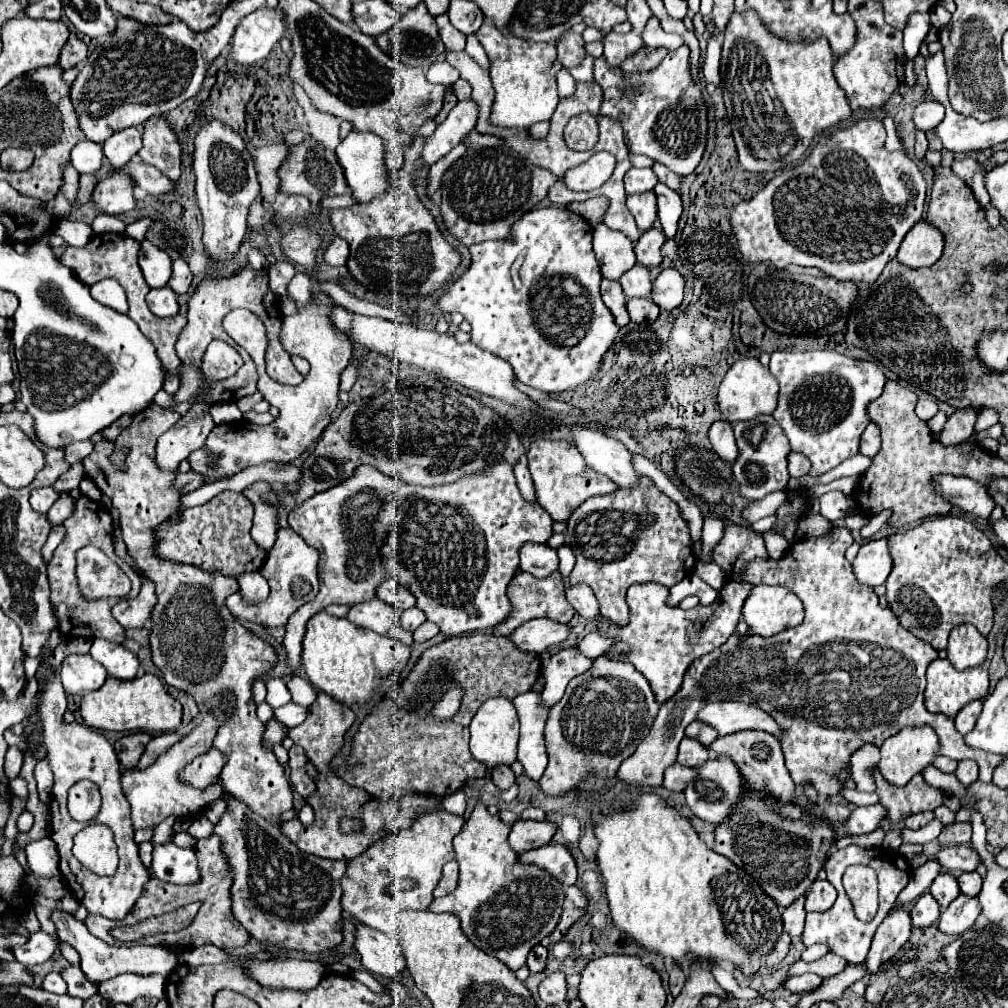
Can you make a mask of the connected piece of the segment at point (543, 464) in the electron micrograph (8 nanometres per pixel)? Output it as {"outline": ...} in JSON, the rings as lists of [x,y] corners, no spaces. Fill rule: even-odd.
{"outline":[[[535,440],[527,452],[529,472],[535,482],[537,502],[551,514],[553,520],[569,518],[569,514],[587,498],[597,494],[611,494],[617,490],[617,484],[595,470],[591,470],[573,442],[567,440]]]}

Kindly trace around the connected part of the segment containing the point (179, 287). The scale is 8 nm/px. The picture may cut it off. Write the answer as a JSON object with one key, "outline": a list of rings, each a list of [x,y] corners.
{"outline":[[[175,260],[175,262],[173,262],[173,274],[171,274],[171,280],[169,280],[167,286],[169,286],[175,294],[183,296],[183,294],[189,290],[191,280],[193,280],[193,274],[191,274],[187,262],[185,262],[185,260]]]}

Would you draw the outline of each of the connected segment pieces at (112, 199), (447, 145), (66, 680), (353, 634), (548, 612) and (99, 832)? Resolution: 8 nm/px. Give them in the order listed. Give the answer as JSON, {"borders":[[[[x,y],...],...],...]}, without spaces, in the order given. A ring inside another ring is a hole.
{"borders":[[[[111,174],[109,178],[101,180],[91,196],[91,202],[97,210],[119,216],[135,208],[135,198],[133,198],[133,182],[131,178],[123,174]]],[[[471,98],[463,100],[463,102],[457,102],[457,106],[449,112],[447,120],[437,126],[437,130],[433,132],[433,136],[427,138],[425,148],[423,148],[423,158],[425,158],[423,164],[431,166],[439,158],[443,158],[471,130],[475,130],[477,118],[479,118],[477,102],[473,102]]],[[[89,654],[67,656],[59,668],[63,688],[67,694],[87,694],[103,686],[107,672]]],[[[325,612],[309,620],[303,638],[303,666],[309,682],[345,706],[367,704],[387,676],[403,672],[409,658],[411,648],[403,642],[357,628],[347,618],[335,618]]],[[[519,570],[507,586],[507,594],[509,594],[509,602],[511,602],[513,610],[511,610],[509,618],[505,618],[505,622],[499,622],[493,628],[493,632],[497,636],[511,636],[513,630],[517,630],[517,626],[521,626],[533,618],[545,616],[545,618],[551,618],[555,622],[567,624],[575,614],[573,606],[565,600],[565,582],[563,582],[559,570],[549,574],[549,578],[533,578],[533,574],[525,574],[523,570]]],[[[87,824],[73,839],[75,858],[99,876],[111,876],[117,870],[117,844],[105,824]]]]}

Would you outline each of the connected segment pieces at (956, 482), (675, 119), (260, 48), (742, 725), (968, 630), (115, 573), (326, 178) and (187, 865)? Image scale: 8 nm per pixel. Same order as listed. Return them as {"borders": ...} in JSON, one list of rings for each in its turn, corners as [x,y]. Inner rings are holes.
{"borders":[[[[941,474],[933,476],[933,490],[941,494],[953,506],[959,506],[965,512],[971,512],[979,518],[989,518],[995,502],[987,496],[987,488],[981,482],[971,478]]],[[[687,44],[671,50],[647,78],[633,78],[633,74],[629,76],[621,68],[609,66],[603,56],[595,58],[595,82],[603,88],[605,96],[601,114],[621,120],[625,142],[631,152],[645,154],[679,176],[691,174],[697,168],[705,150],[707,106],[689,72]]],[[[259,8],[245,16],[231,38],[231,62],[249,66],[263,60],[271,48],[285,34],[285,20],[281,10]]],[[[705,702],[705,706],[697,712],[697,720],[713,726],[719,736],[739,730],[765,730],[773,736],[779,736],[781,732],[767,712],[743,702]]],[[[961,624],[951,630],[947,658],[957,670],[981,666],[987,656],[987,640],[973,626]]],[[[95,546],[77,552],[75,574],[85,598],[125,598],[131,590],[129,578]]],[[[305,138],[297,146],[289,146],[289,160],[279,168],[279,178],[281,178],[281,188],[287,194],[303,194],[311,200],[311,212],[319,212],[319,200],[327,194],[347,194],[349,188],[345,186],[343,170],[337,164],[337,158],[331,150],[325,150],[317,140]]],[[[173,842],[153,846],[151,872],[163,882],[193,884],[199,880],[197,854],[193,848],[179,848]]]]}

